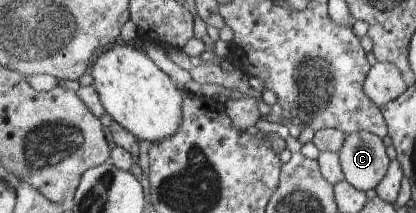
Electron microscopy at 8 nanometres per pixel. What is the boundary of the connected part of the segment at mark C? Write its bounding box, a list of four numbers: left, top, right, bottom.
[339,132,388,192]

